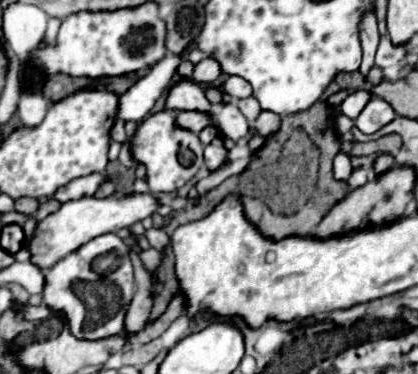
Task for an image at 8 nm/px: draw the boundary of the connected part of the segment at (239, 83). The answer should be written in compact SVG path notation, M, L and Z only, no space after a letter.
M229 76L223 84L223 90L233 98L249 98L251 96L251 86L239 76Z

